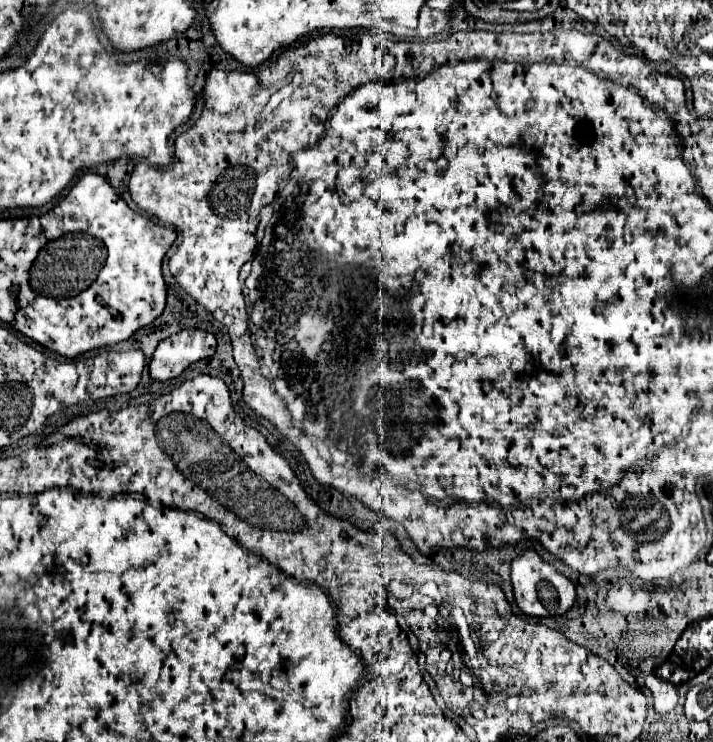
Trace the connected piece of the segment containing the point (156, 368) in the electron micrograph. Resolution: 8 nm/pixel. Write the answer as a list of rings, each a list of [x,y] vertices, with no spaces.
[[[182,330],[162,340],[150,360],[150,376],[154,380],[176,378],[196,360],[210,358],[216,350],[216,340],[204,330]]]

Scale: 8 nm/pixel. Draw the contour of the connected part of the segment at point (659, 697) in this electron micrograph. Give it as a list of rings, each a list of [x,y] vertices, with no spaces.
[[[656,674],[646,676],[646,686],[650,688],[654,696],[654,710],[660,710],[660,714],[666,714],[676,708],[678,704],[678,690],[672,682],[658,678]]]

